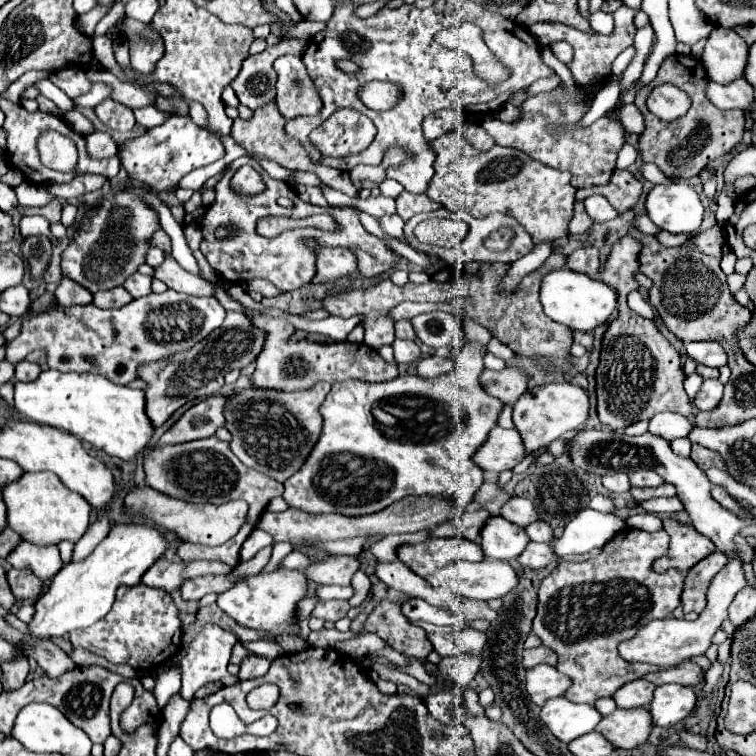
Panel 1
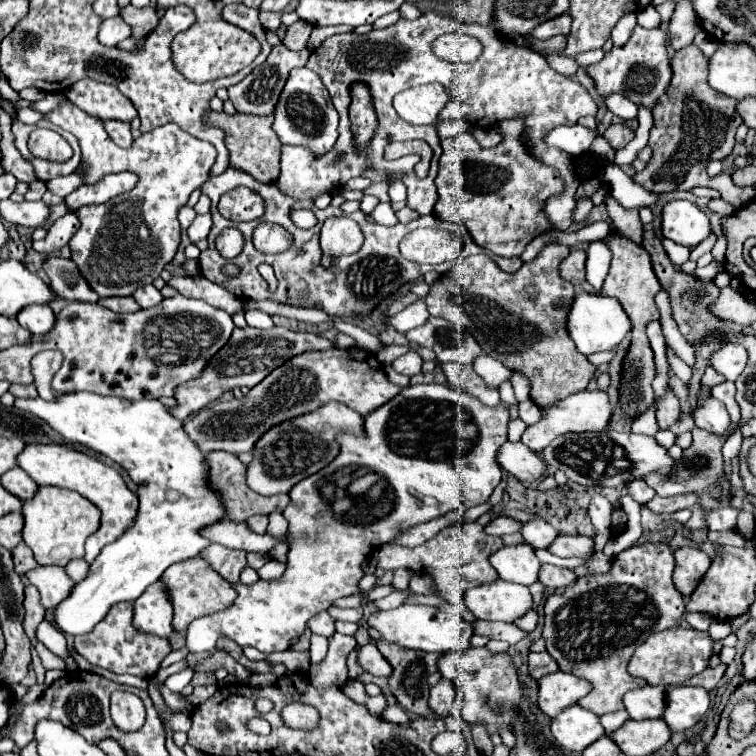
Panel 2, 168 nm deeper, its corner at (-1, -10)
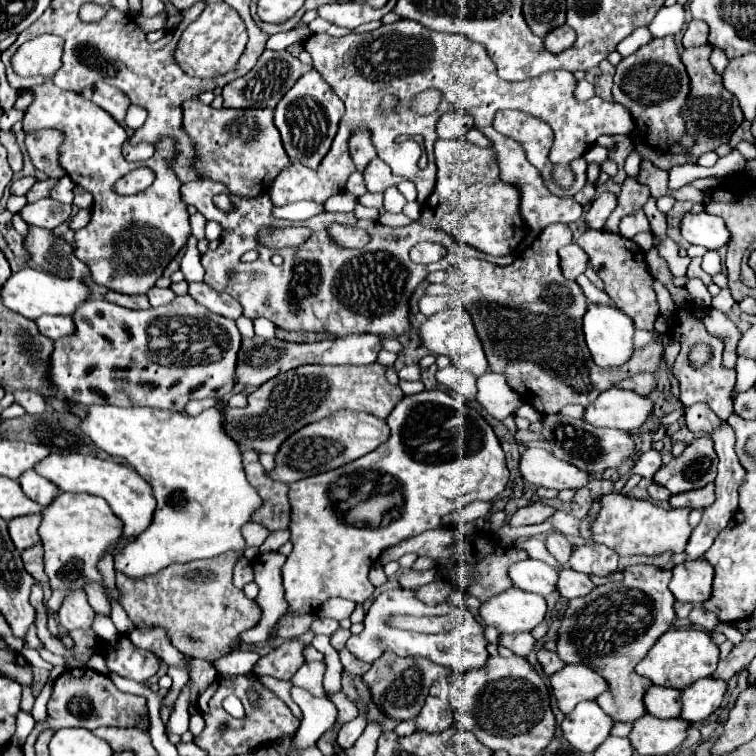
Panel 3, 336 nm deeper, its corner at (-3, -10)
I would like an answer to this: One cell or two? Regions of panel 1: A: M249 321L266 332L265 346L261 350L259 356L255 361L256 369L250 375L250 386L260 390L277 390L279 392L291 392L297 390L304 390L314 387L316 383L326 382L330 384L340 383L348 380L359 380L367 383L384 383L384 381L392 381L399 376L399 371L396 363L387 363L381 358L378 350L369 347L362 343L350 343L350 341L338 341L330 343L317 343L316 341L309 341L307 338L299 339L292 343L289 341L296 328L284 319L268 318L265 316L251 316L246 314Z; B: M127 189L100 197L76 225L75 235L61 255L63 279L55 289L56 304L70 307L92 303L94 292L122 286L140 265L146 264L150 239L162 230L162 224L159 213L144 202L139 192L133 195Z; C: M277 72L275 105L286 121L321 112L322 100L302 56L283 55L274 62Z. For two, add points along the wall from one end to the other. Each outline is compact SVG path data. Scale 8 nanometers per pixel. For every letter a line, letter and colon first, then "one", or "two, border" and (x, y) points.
A: one
B: two, border (63, 276), (74, 280), (93, 292)
C: one

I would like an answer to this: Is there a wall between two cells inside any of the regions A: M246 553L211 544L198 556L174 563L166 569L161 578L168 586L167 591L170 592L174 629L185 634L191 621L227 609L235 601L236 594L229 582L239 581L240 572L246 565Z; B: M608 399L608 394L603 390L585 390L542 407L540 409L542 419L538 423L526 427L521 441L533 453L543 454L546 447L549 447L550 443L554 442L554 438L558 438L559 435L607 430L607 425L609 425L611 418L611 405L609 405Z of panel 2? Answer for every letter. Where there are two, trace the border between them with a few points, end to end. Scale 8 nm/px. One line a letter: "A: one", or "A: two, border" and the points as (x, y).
A: two, border (199, 554), (213, 568), (228, 582)
B: one

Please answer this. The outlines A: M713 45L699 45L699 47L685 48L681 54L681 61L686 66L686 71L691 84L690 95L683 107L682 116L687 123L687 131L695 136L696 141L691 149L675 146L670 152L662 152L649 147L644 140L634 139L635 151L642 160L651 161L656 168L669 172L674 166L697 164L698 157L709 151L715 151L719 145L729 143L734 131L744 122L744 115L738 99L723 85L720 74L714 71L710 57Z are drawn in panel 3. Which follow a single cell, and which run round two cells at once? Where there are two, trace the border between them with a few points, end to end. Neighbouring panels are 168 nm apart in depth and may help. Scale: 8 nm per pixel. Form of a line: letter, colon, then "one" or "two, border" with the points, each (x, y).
A: one

